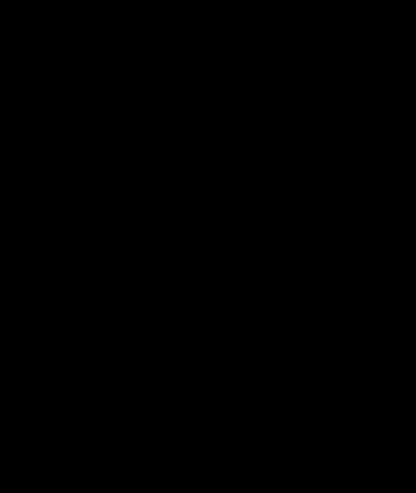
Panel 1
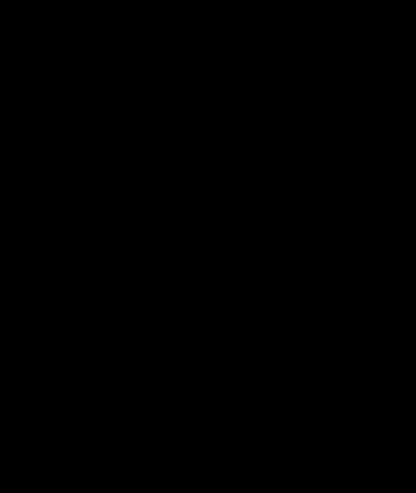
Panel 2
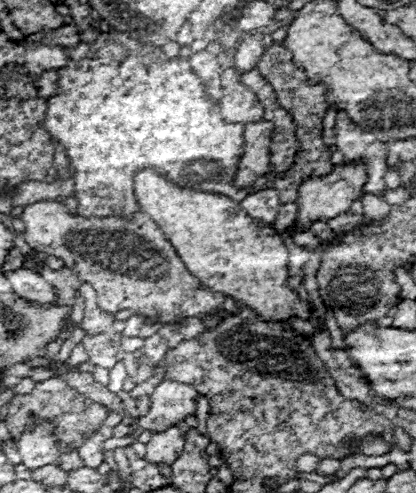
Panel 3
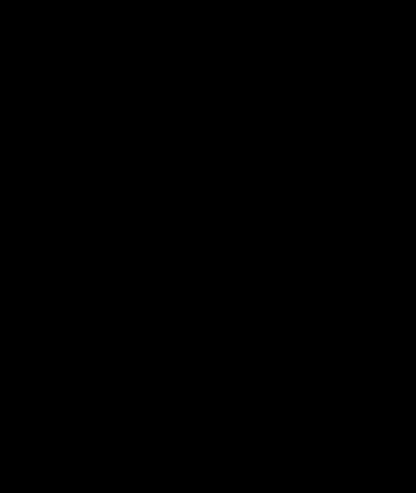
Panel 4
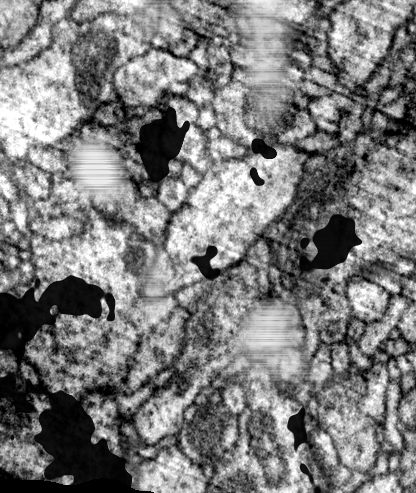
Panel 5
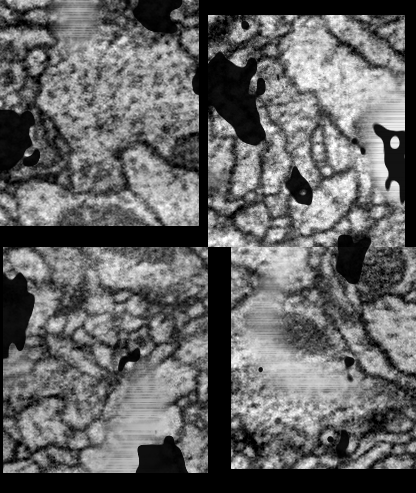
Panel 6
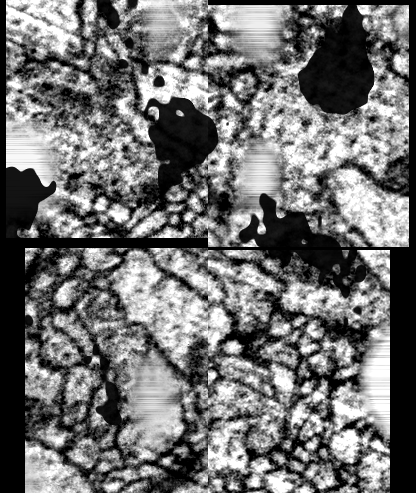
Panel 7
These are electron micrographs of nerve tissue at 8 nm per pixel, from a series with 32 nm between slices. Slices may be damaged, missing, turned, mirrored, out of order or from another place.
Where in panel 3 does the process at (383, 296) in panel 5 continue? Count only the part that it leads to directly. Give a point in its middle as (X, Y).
(171, 401)

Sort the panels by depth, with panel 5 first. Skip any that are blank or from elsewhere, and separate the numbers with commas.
5, 3, 6, 7

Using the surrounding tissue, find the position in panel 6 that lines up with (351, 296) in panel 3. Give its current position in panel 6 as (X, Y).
(374, 272)

